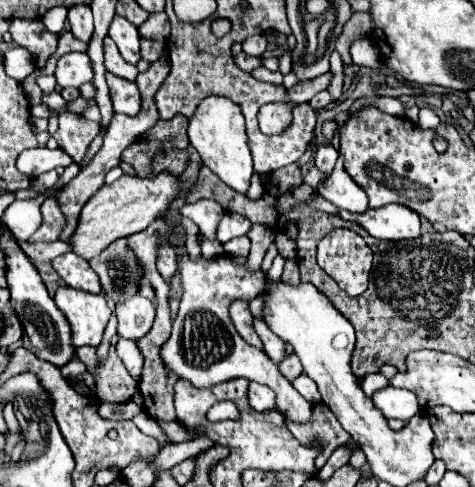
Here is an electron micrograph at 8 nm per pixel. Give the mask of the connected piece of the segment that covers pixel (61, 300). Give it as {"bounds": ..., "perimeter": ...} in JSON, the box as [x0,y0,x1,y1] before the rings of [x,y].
{"bounds":[54,286,112,346],"perimeter":[[[58,286],[54,294],[56,306],[64,312],[74,346],[98,346],[102,342],[104,328],[112,316],[110,306],[102,294],[80,292],[78,288]]]}

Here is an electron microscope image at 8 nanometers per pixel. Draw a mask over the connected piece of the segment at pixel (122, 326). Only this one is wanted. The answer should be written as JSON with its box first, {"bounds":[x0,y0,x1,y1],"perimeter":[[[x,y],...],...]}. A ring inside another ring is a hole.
{"bounds":[114,294,156,340],"perimeter":[[[140,294],[130,296],[128,300],[116,304],[114,314],[118,320],[118,336],[128,340],[142,338],[150,330],[156,316],[154,302],[150,302]]]}

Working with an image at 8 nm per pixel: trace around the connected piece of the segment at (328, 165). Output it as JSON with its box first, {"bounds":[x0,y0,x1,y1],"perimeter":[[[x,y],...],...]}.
{"bounds":[314,144,338,176],"perimeter":[[[324,144],[324,146],[318,146],[318,150],[314,154],[314,164],[324,176],[330,176],[332,168],[336,164],[336,158],[338,158],[338,152],[334,150],[334,146],[332,144]]]}

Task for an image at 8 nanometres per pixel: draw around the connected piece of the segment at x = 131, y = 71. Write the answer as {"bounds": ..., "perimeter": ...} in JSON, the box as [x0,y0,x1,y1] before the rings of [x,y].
{"bounds":[104,36,138,80],"perimeter":[[[110,36],[104,38],[104,66],[106,66],[108,72],[112,72],[112,74],[116,74],[120,78],[126,78],[126,80],[136,80],[136,76],[138,76],[136,66],[122,60],[120,50],[116,48],[116,44],[114,44],[114,40]]]}

